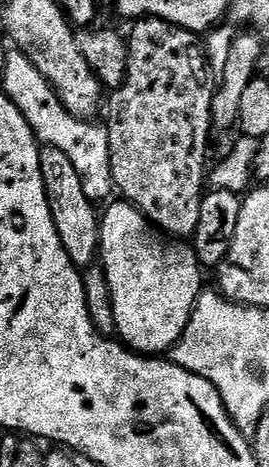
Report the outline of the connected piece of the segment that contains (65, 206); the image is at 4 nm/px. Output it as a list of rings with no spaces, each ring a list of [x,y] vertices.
[[[46,145],[40,147],[40,167],[50,212],[58,228],[58,240],[66,248],[66,256],[77,268],[91,267],[100,253],[100,219],[94,202],[82,190],[82,180],[74,170],[74,164],[59,148]]]

